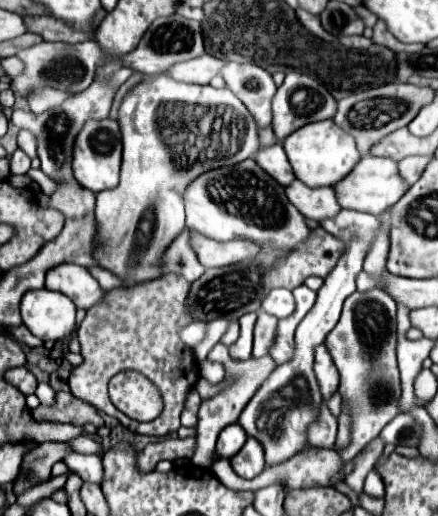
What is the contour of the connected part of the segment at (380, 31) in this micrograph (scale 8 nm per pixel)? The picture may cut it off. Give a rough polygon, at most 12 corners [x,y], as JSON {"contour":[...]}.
{"contour":[[384,21],[374,25],[374,43],[392,51],[404,51]]}

